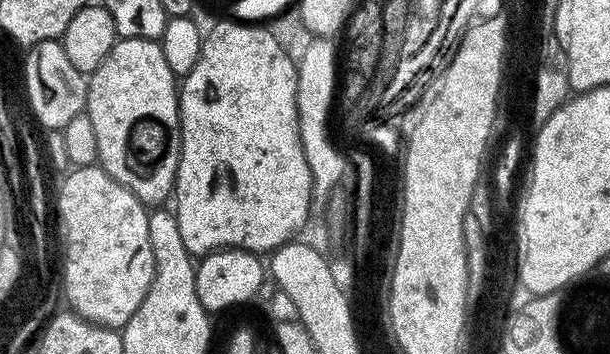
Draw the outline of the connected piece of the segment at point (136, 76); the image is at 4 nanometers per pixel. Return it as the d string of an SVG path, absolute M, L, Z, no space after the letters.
M118 39L107 53L105 60L88 76L89 92L85 98L85 111L91 117L91 125L95 128L95 142L99 145L97 158L99 166L115 181L119 181L135 197L146 205L161 205L165 198L172 196L177 181L177 166L181 160L181 109L179 106L179 83L171 73L167 60L163 57L160 42L152 39Z

